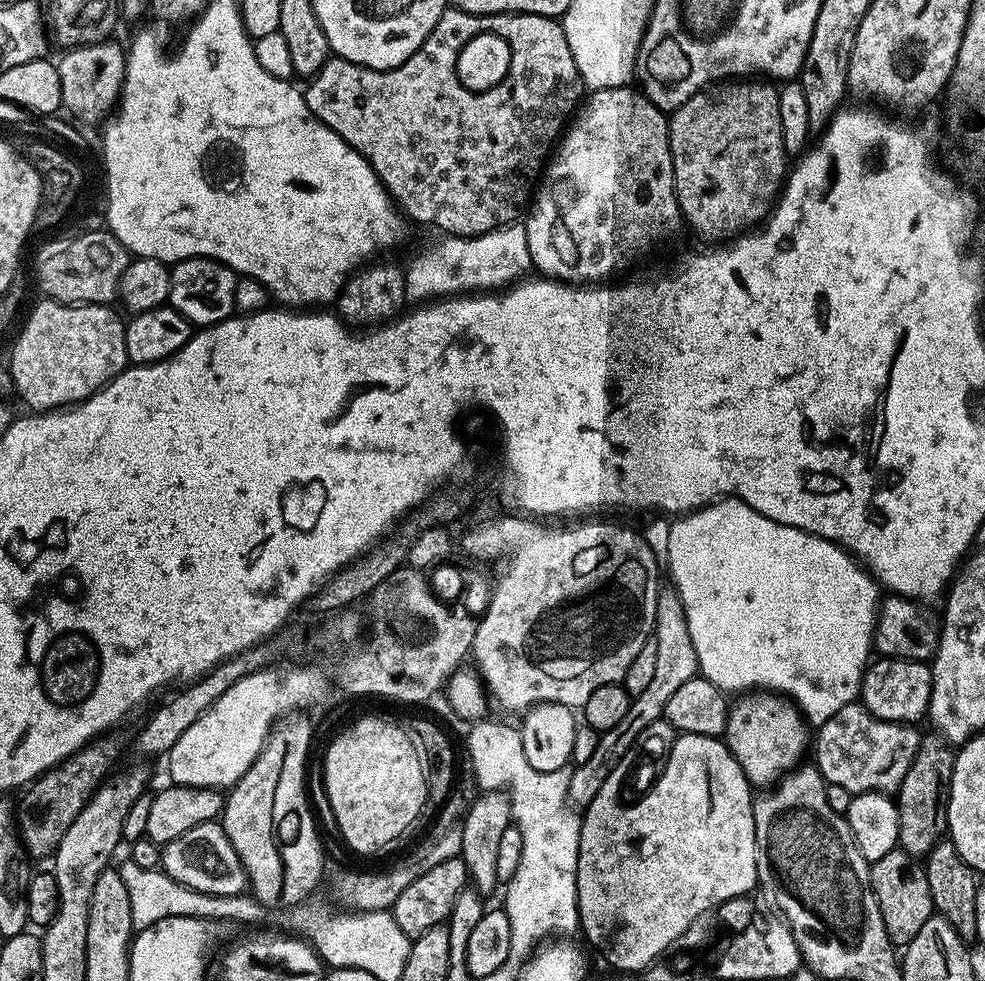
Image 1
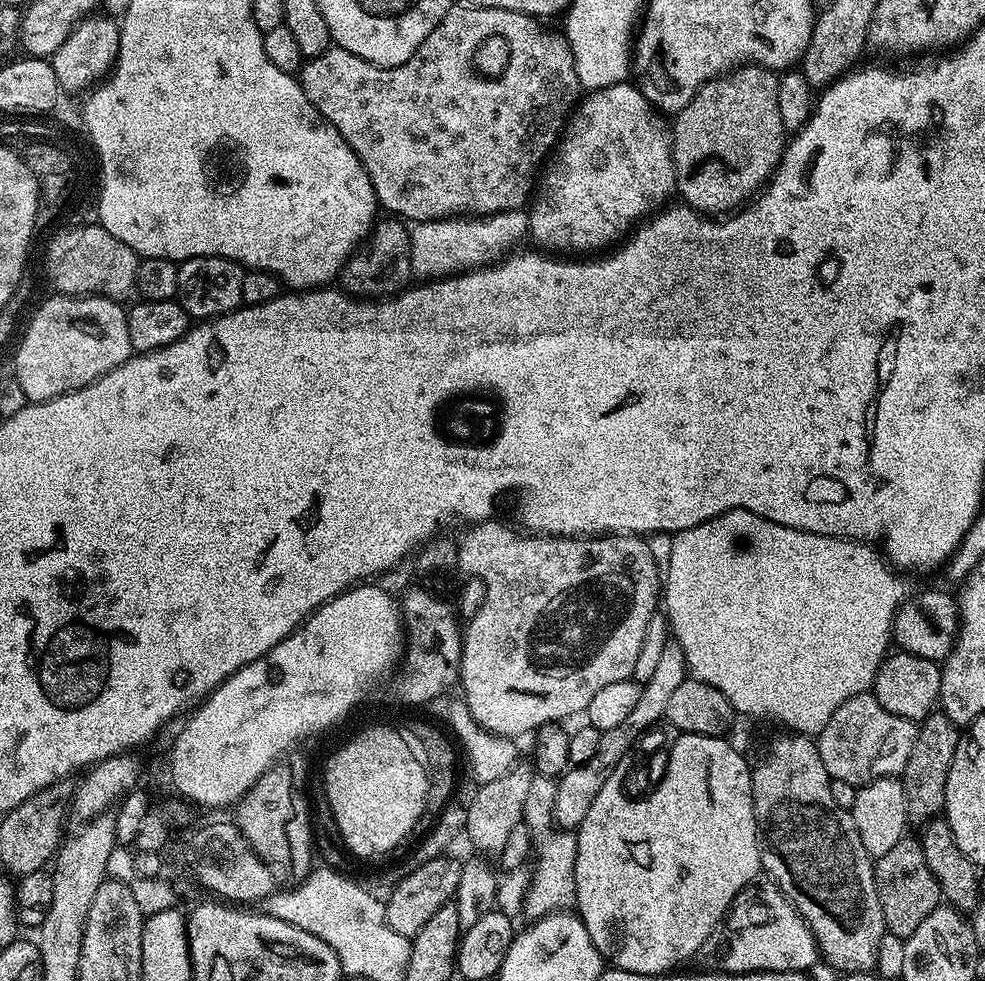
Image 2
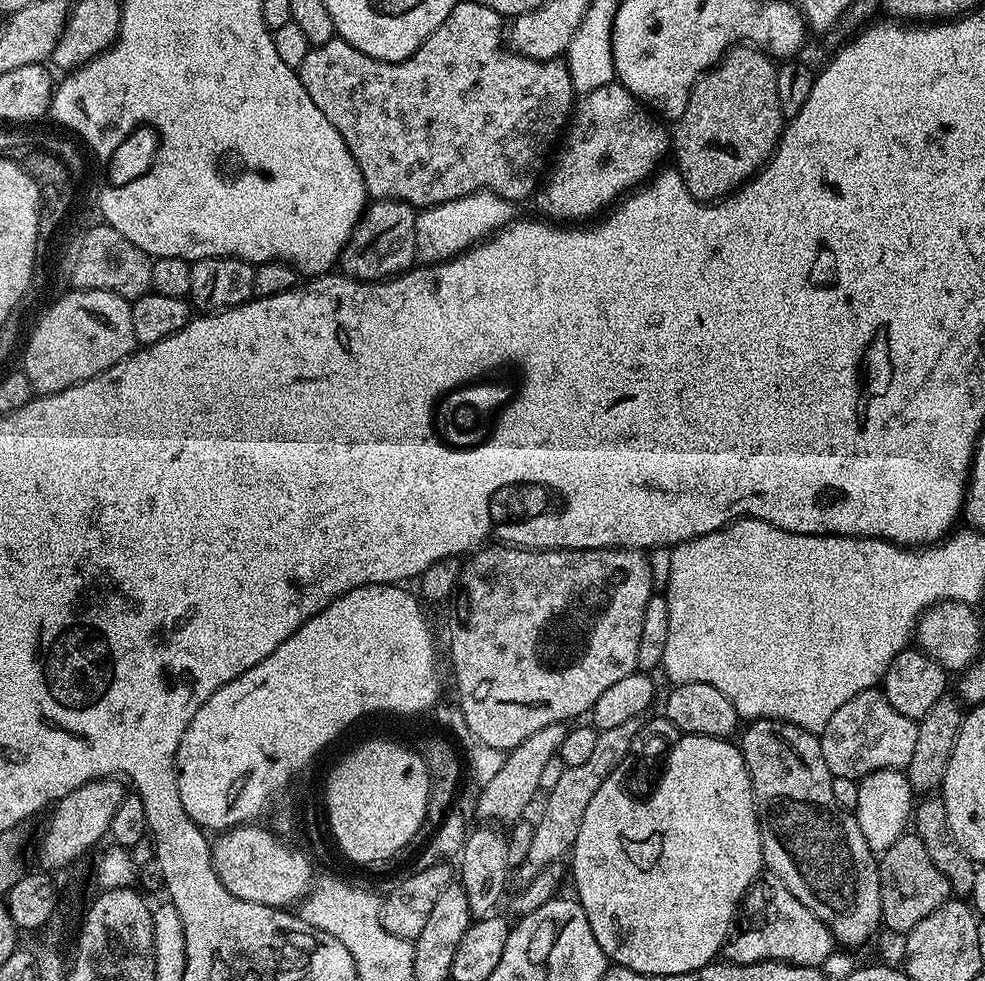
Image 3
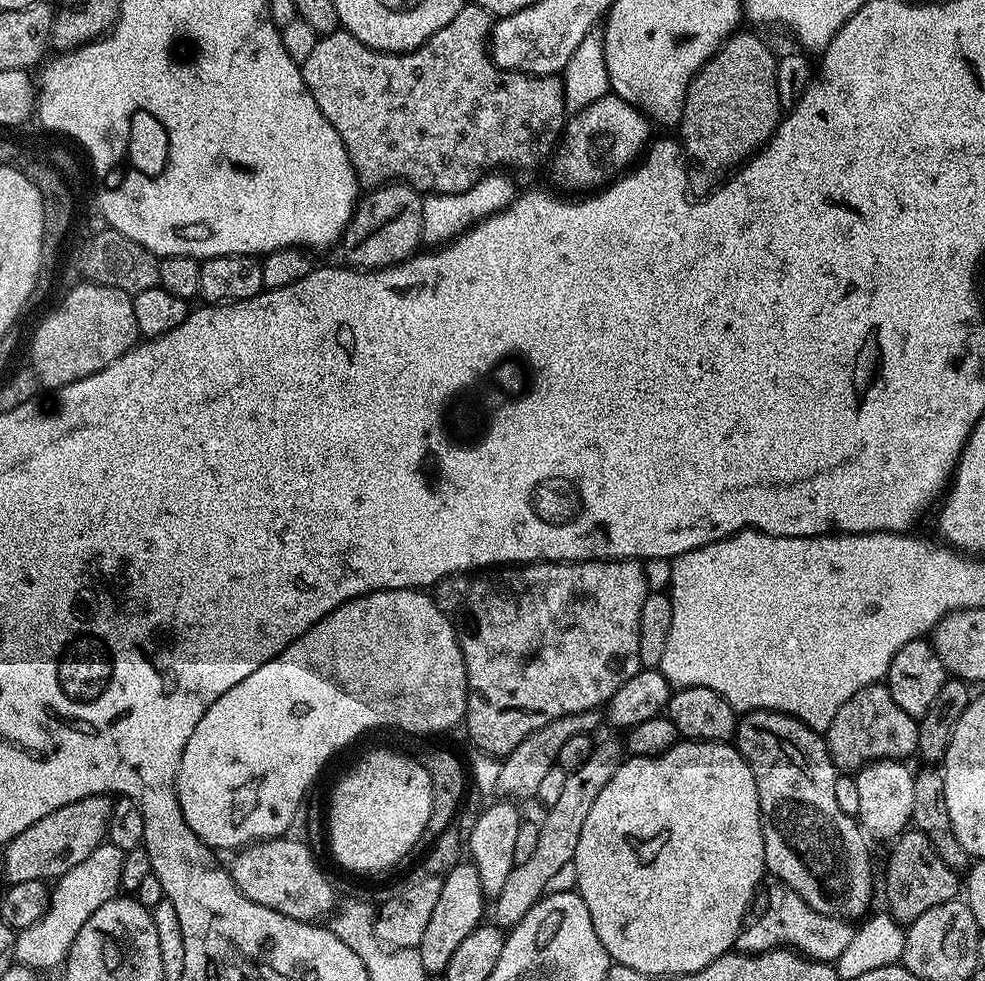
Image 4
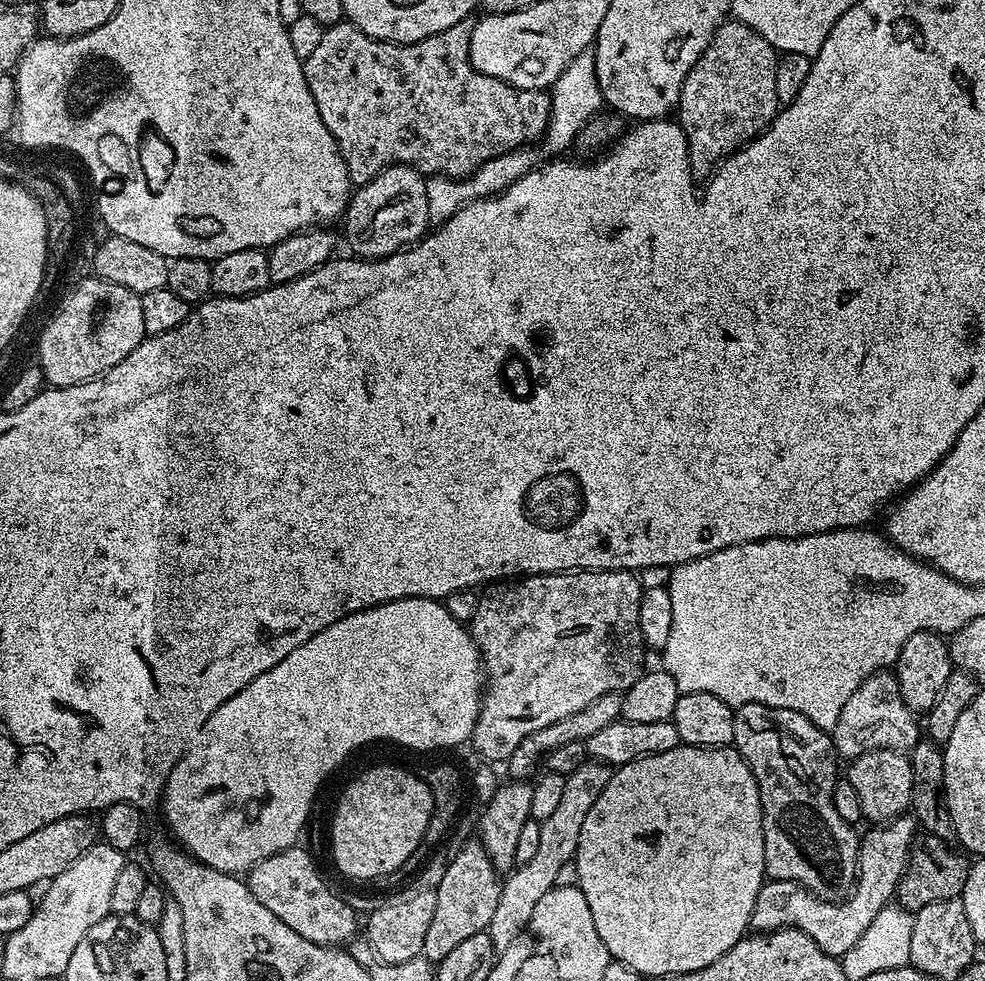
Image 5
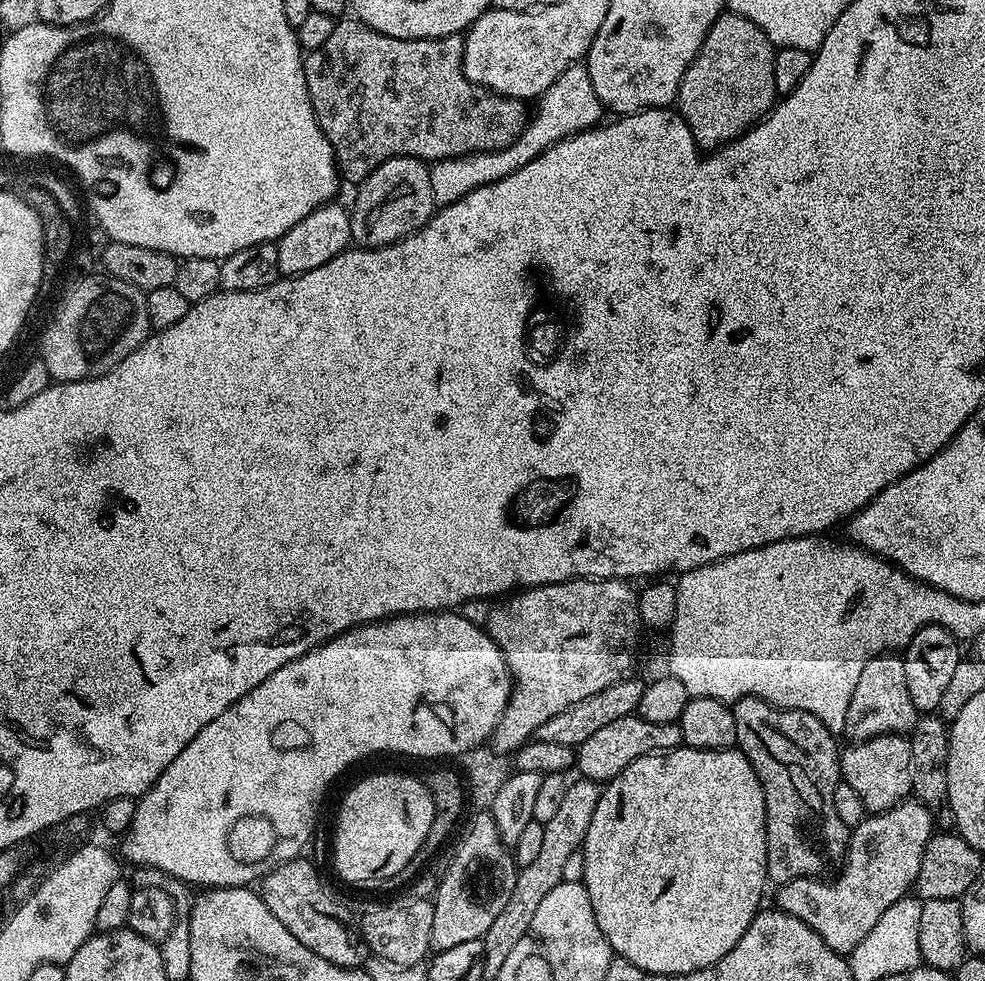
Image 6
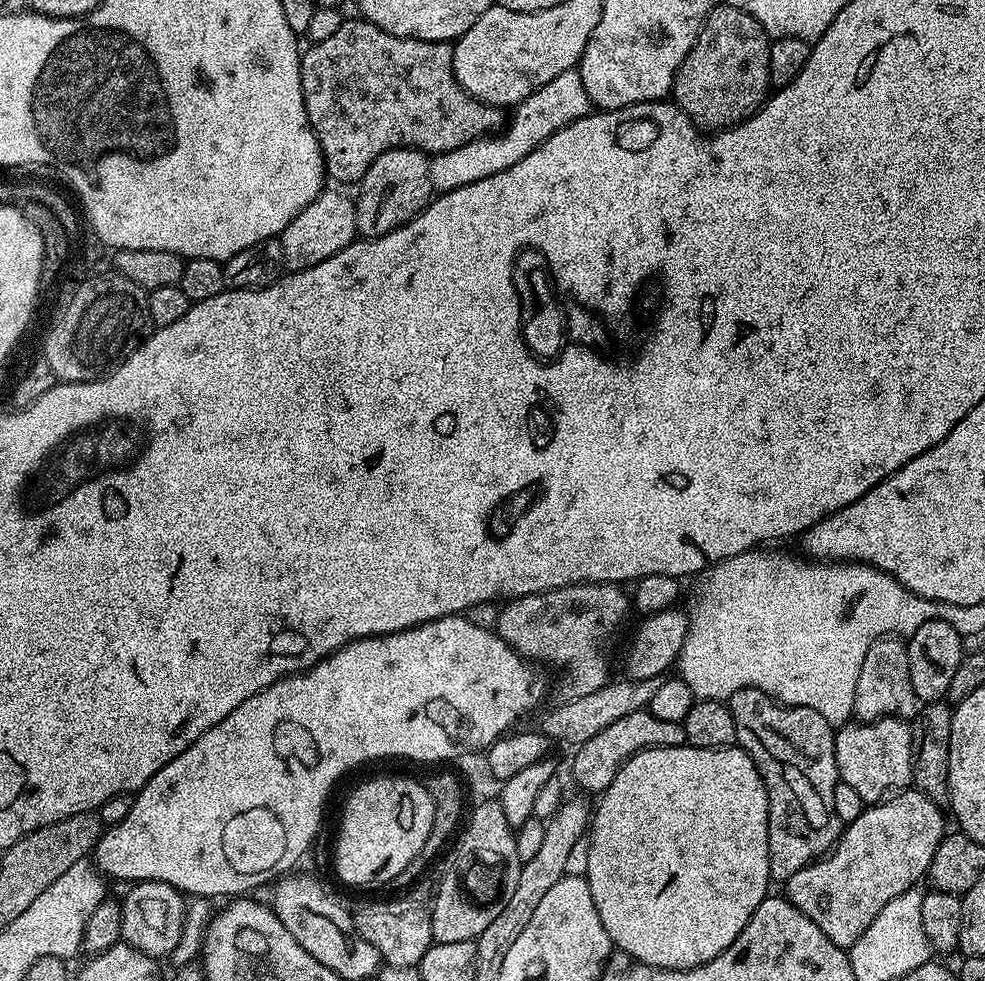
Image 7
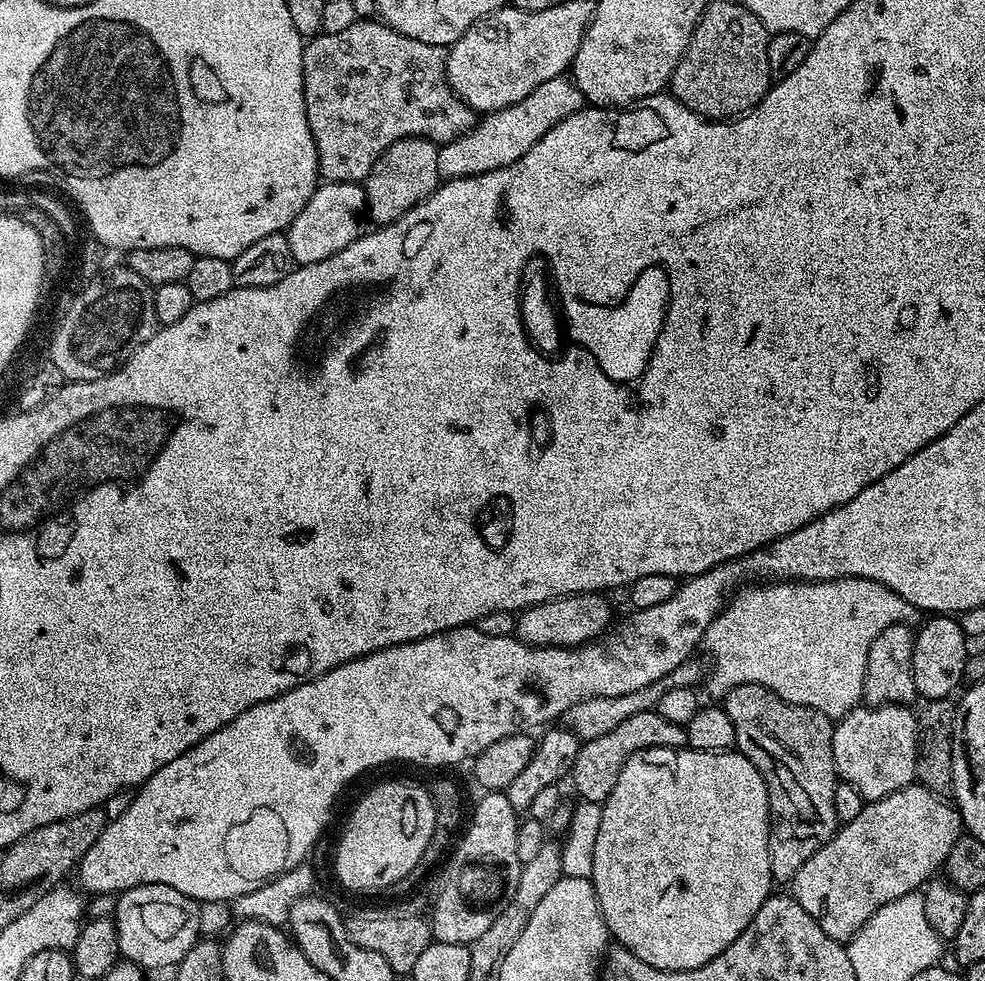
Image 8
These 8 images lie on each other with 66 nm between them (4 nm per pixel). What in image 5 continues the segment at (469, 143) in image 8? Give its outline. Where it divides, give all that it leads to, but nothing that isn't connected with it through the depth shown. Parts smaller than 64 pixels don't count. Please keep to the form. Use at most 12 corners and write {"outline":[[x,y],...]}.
{"outline":[[578,54],[550,89],[538,146],[490,158],[458,180],[425,179],[433,225],[505,192],[559,157],[605,107],[596,54]]}

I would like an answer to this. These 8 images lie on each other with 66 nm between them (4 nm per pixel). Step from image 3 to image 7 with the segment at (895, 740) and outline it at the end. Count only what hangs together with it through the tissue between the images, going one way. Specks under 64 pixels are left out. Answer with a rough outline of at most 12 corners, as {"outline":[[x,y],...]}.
{"outline":[[881,638],[858,670],[860,722],[915,717],[903,639]]}

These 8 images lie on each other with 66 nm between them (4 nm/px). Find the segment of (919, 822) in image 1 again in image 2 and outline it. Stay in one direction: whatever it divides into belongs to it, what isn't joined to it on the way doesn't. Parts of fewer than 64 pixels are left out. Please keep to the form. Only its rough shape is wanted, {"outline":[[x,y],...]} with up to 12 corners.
{"outline":[[934,710],[919,721],[902,773],[913,821],[943,813],[961,735]]}

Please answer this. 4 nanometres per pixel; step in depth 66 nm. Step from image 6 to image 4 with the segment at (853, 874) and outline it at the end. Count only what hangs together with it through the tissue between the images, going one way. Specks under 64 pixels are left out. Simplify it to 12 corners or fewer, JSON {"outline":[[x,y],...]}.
{"outline":[[772,882],[737,952],[835,962],[853,925]]}

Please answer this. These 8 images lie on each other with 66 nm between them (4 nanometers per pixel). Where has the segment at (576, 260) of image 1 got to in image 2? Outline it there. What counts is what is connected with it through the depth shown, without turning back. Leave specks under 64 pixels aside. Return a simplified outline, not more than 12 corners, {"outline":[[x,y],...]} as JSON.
{"outline":[[635,83],[589,91],[527,209],[549,253],[600,254],[675,187]]}

